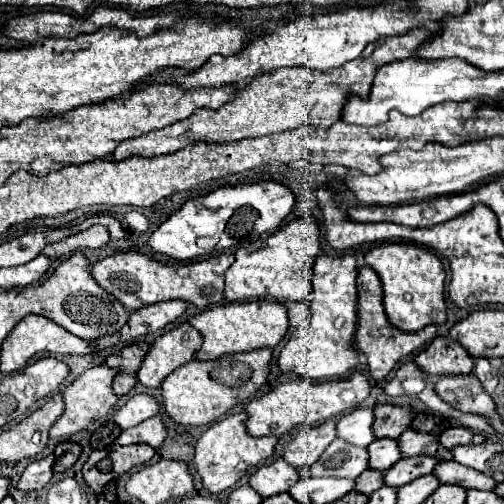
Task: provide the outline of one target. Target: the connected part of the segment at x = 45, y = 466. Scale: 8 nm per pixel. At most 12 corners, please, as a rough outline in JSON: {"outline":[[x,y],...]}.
{"outline":[[55,456],[23,470],[23,492],[41,490],[51,478]]}

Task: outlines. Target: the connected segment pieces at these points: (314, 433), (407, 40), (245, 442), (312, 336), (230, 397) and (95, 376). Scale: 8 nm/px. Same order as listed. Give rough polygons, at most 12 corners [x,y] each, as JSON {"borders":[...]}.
{"borders":[[[335,420],[303,430],[283,448],[293,468],[311,466],[333,440]],[[415,28],[367,44],[333,70],[279,68],[199,108],[171,132],[123,140],[111,160],[197,140],[329,128],[377,68],[413,56]],[[245,414],[203,432],[195,468],[203,488],[223,492],[267,460],[275,436],[253,438]],[[321,254],[307,296],[309,326],[279,370],[345,378],[353,350],[357,256]],[[271,348],[191,360],[163,380],[165,412],[203,426],[265,382]],[[115,368],[85,370],[63,390],[49,436],[75,434],[117,404]]]}

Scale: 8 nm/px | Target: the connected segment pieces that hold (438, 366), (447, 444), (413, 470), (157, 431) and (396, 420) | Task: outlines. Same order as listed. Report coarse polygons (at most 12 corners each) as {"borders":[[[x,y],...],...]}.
{"borders":[[[451,338],[415,356],[425,374],[469,374],[473,358]],[[447,428],[439,434],[443,448],[471,444],[473,432],[467,428]],[[401,458],[385,474],[385,486],[401,488],[431,474],[439,460]],[[153,416],[123,430],[115,444],[149,444],[159,448],[165,426]],[[375,406],[375,438],[397,440],[411,426],[409,406]]]}

